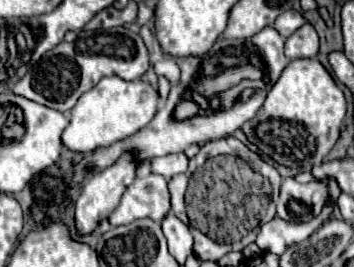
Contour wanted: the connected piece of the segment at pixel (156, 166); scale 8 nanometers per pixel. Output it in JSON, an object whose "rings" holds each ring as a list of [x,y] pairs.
{"rings":[[[172,153],[172,155],[150,159],[152,173],[162,175],[166,179],[170,179],[170,177],[186,171],[186,167],[188,167],[188,157],[184,153]]]}

